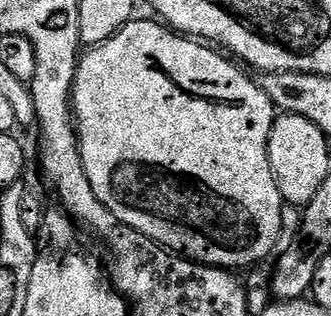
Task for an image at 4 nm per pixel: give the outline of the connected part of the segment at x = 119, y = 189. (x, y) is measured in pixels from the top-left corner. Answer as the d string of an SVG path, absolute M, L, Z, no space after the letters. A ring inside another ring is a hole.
M152 21L129 22L103 44L86 49L77 63L77 75L73 85L73 117L77 124L77 140L81 144L81 159L87 172L87 180L91 180L95 196L107 209L115 212L115 216L123 224L143 232L143 236L164 246L166 250L192 258L194 262L222 268L238 268L237 266L249 266L252 262L261 262L276 248L277 237L281 234L283 199L269 163L269 137L275 117L273 101L262 92L254 79L252 82L244 74L246 71L236 61L230 60L212 45L178 34L160 21Z

